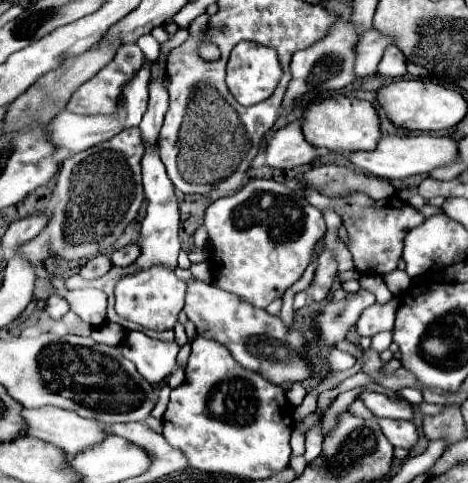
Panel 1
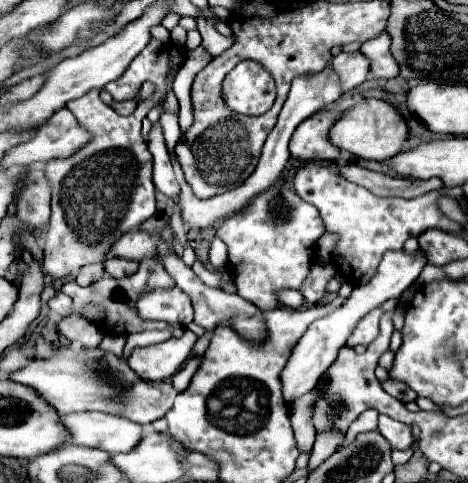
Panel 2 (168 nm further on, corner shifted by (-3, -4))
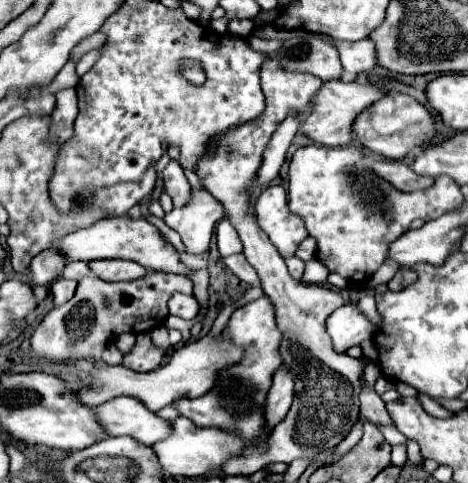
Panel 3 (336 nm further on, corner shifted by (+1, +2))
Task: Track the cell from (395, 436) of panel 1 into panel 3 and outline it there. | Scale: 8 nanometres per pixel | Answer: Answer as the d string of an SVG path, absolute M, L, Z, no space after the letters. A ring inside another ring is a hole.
M365 386L361 392L361 414L377 426L393 426L393 420L389 418L387 410L385 410L385 402L373 390L369 390Z

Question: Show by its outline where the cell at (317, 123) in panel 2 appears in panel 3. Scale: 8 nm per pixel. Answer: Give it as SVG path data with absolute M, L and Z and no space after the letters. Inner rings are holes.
M331 80L331 82L325 82L315 98L315 104L313 104L313 110L311 114L303 120L303 126L301 126L301 134L311 138L315 144L321 144L321 146L347 146L351 140L353 140L353 134L351 134L351 124L355 120L355 116L371 106L373 102L377 102L379 98L383 96L383 92L373 86L373 84L359 84L359 82L349 82L345 84L343 80Z

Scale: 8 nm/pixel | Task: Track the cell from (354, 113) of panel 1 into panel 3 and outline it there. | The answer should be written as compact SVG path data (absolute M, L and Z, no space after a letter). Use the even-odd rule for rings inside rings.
M385 94L379 102L363 110L353 122L353 136L361 142L363 148L381 154L389 160L401 160L409 152L429 144L429 138L435 134L433 118L427 106L419 104L407 94Z

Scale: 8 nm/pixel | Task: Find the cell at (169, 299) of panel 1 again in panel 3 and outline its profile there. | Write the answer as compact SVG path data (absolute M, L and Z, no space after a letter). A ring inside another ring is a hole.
M175 292L169 298L169 314L173 314L173 316L179 316L183 320L193 320L197 316L197 312L199 312L199 304L197 304L195 296Z

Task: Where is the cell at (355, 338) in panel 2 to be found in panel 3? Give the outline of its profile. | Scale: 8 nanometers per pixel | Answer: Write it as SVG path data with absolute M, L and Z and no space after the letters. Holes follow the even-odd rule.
M343 304L329 316L327 332L333 340L333 348L337 352L345 352L355 344L361 344L363 340L371 340L375 326L357 308L357 304Z

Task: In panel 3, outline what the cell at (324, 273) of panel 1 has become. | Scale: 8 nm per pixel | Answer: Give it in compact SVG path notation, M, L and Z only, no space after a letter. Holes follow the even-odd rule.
M287 258L285 262L287 262L287 268L289 268L291 278L295 278L297 282L301 282L303 272L305 272L305 262L301 262L299 258Z

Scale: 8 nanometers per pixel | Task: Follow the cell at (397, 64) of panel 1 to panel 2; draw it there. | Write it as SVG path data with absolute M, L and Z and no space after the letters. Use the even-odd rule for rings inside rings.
M387 32L361 44L359 52L369 60L371 78L395 78L399 74L399 66L395 64L389 46L391 46L391 38Z

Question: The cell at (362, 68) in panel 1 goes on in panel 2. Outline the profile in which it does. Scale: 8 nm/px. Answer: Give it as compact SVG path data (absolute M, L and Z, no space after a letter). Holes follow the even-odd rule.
M359 52L337 54L331 62L331 68L339 76L339 84L343 90L351 90L351 88L359 86L369 76L367 60L363 60L363 54L359 54Z

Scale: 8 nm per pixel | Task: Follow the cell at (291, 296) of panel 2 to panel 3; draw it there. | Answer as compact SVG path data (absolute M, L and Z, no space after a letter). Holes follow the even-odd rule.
M235 254L235 256L227 256L225 258L227 268L231 268L231 272L245 284L249 286L259 286L259 276L255 274L255 268L247 262L247 258L243 254Z

